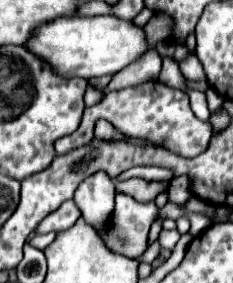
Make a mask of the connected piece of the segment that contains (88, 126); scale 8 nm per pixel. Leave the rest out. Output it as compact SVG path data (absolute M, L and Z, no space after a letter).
M146 82L142 86L108 92L98 104L86 108L80 128L76 132L56 140L56 144L54 144L56 154L64 154L64 152L76 150L84 144L90 144L90 140L94 138L94 124L100 118L108 120L124 136L150 140L154 144L160 144L160 146L174 150L176 154L180 154L184 158L194 158L200 152L204 152L210 138L212 138L212 126L194 116L194 112L190 110L188 96L184 92L168 88L160 82Z

